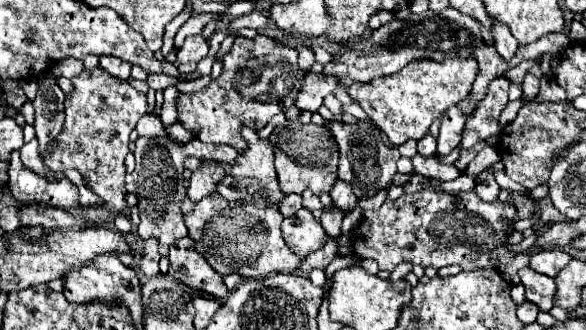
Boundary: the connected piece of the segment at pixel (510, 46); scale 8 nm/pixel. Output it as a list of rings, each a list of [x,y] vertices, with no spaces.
[[[495,22],[495,30],[493,30],[493,40],[495,40],[495,50],[509,62],[515,54],[517,54],[517,38],[509,32],[509,28],[505,28],[505,24],[497,24]]]

